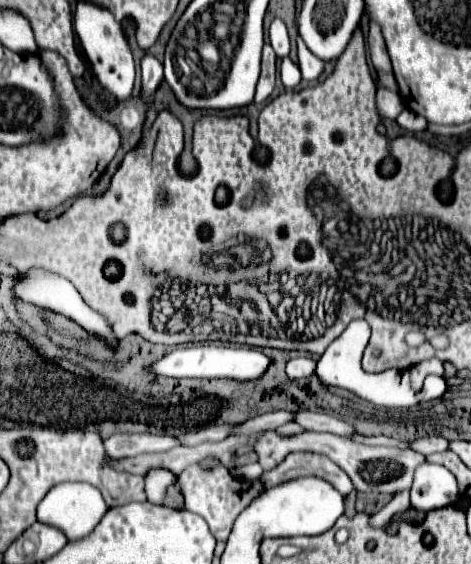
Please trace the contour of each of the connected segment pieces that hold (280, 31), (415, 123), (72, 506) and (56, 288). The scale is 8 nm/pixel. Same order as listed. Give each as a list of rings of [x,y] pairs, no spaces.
[[[274,18],[272,20],[268,34],[270,34],[270,44],[272,44],[274,52],[280,58],[288,56],[288,52],[290,52],[290,36],[288,36],[288,28],[286,28],[282,18]]]
[[[405,108],[397,117],[397,123],[408,132],[424,132],[424,130],[428,130],[428,120],[412,110],[408,111],[408,109]]]
[[[62,482],[50,488],[50,492],[38,504],[38,520],[66,532],[68,540],[72,542],[72,540],[80,540],[88,536],[96,528],[100,518],[106,514],[106,510],[108,506],[98,488],[84,484],[84,482]]]
[[[30,268],[30,270],[20,272],[20,274],[16,276],[16,284],[14,284],[12,292],[14,292],[14,296],[16,296],[18,300],[30,302],[30,304],[40,306],[40,308],[46,308],[46,310],[50,310],[50,312],[54,312],[54,314],[66,316],[68,320],[72,320],[72,322],[76,322],[78,326],[82,326],[86,332],[100,336],[100,338],[106,342],[106,346],[108,346],[110,350],[114,350],[114,352],[118,350],[120,338],[114,334],[114,330],[112,330],[108,318],[106,318],[104,314],[92,310],[92,308],[82,300],[82,296],[78,294],[78,290],[76,290],[64,276],[54,274],[54,272],[48,272],[48,270],[44,270],[44,268]]]

